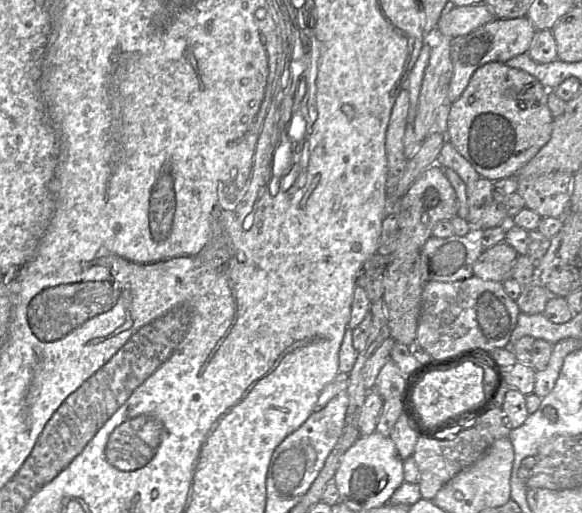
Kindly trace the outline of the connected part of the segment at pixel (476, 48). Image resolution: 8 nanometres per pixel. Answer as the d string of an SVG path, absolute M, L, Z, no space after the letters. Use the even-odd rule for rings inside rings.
M527 17L493 19L467 35L451 40L453 75L447 93L447 103L454 103L464 92L474 72L489 62L505 63L509 59L527 53L536 33Z

